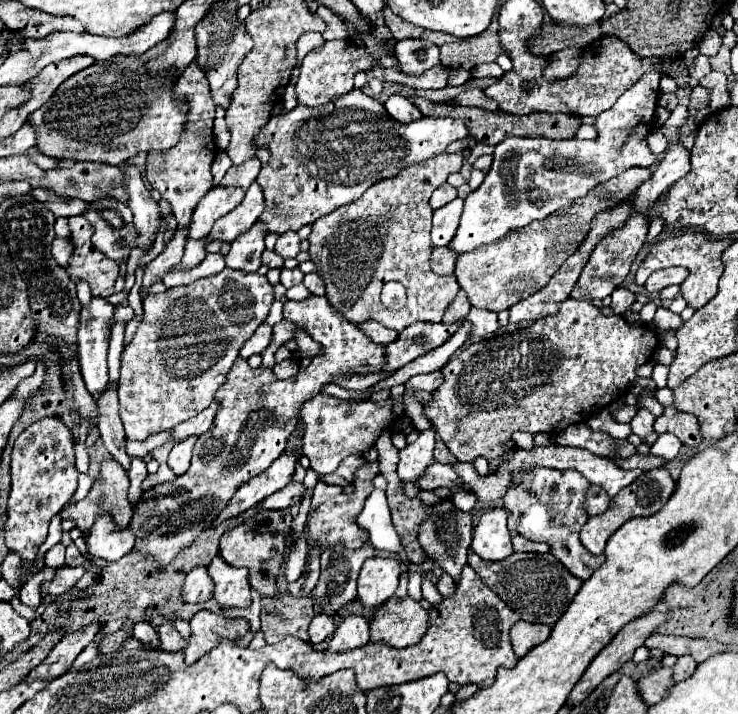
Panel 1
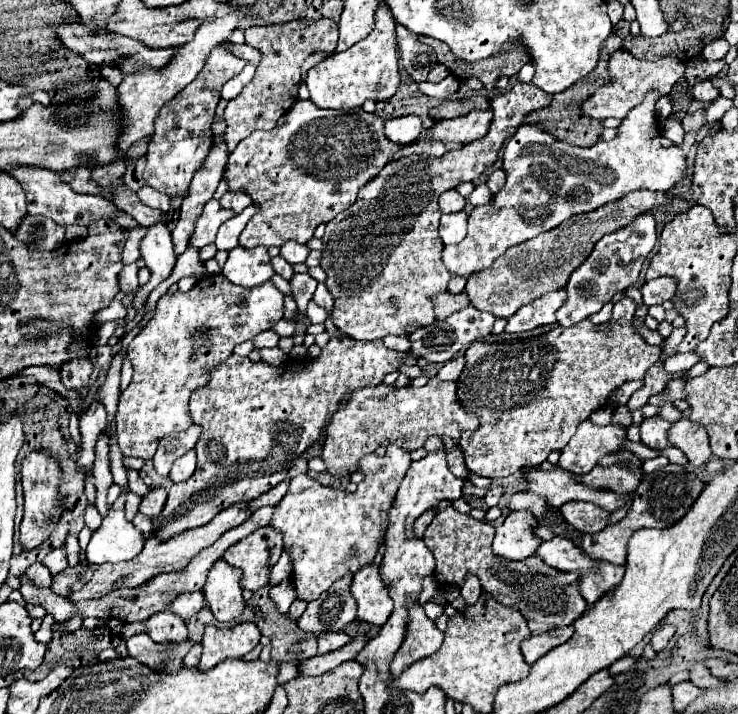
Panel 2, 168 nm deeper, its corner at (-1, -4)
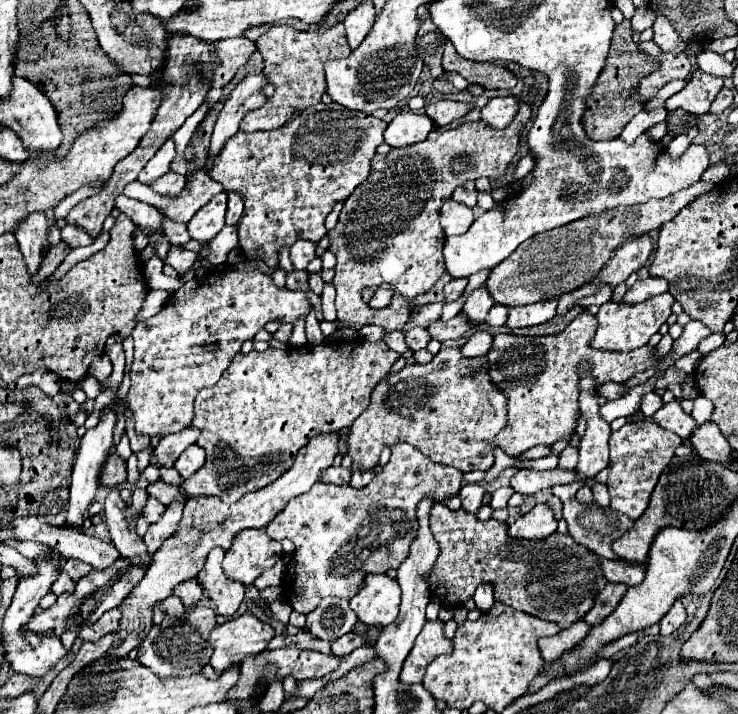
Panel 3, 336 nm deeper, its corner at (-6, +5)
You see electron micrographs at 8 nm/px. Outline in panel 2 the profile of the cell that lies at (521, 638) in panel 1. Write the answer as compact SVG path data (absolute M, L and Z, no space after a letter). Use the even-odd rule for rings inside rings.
M558 627L554 631L546 631L546 635L530 635L520 645L524 661L532 665L536 659L546 655L550 649L566 643L572 637L572 633L574 633L574 627Z

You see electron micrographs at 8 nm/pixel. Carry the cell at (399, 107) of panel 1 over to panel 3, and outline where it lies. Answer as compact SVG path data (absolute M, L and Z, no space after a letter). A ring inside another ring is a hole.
M399 112L385 130L385 142L391 148L405 148L417 142L423 142L427 134L433 130L433 122L425 114L415 112Z

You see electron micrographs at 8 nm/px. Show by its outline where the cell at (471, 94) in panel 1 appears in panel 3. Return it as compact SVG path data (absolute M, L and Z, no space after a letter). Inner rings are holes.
M441 100L435 104L429 104L425 108L425 114L437 124L437 126L447 126L457 118L463 118L471 110L471 104L465 102L453 102L453 100Z

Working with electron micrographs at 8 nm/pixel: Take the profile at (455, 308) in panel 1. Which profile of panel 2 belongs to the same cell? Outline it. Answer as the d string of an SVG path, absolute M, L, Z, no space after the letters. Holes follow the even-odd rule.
M440 293L434 297L434 309L436 309L436 319L446 319L450 317L454 311L462 309L470 305L470 299L466 293L458 293L458 295L452 295L452 293Z

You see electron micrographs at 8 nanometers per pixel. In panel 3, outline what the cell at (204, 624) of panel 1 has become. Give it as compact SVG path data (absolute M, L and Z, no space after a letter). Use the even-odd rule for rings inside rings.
M245 612L211 632L209 642L215 648L211 666L217 672L223 672L229 666L239 664L243 658L267 650L267 644L273 636L275 630L269 624L261 622L251 612Z

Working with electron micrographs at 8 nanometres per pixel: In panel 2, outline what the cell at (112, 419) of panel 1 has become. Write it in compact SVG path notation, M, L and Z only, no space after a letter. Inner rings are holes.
M126 469L126 473L128 473L128 487L130 487L130 491L134 491L136 495L146 495L148 493L148 487L146 487L146 483L140 479L140 473L138 471L134 471L134 469Z

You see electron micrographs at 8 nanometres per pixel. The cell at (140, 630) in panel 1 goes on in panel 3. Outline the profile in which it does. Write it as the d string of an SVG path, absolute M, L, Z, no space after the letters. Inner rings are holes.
M195 606L183 614L183 618L165 618L161 624L153 624L149 634L143 638L139 644L139 654L137 660L151 668L155 674L161 678L169 676L191 676L201 672L205 664L211 660L211 644L209 644L209 634L217 626L215 622L215 610L207 606Z

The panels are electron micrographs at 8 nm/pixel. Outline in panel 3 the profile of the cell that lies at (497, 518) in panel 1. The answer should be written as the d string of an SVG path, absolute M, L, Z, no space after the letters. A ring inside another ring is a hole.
M547 504L535 506L531 512L521 516L517 522L509 524L509 536L527 538L527 540L547 538L555 530L557 530L557 520L553 518L553 512Z

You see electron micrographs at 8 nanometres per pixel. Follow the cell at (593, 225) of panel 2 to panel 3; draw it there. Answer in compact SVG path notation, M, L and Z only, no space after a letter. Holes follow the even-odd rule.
M699 180L671 198L653 202L649 200L645 204L635 204L629 208L615 208L603 214L591 214L587 218L571 222L569 226L537 234L535 238L523 242L519 250L515 250L509 258L493 268L487 280L487 290L497 304L503 304L507 308L559 298L571 290L577 290L579 286L591 282L589 278L595 278L595 274L599 274L603 262L611 258L611 250L615 250L615 246L621 246L623 242L627 242L627 238L637 238L639 234L649 234L661 228L665 222L673 220L681 208L685 208L701 194L709 192L713 186L713 182Z

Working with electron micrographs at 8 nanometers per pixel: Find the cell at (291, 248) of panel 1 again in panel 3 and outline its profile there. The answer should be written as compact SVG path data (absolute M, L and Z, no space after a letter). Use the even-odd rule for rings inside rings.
M297 240L291 246L291 262L295 266L295 270L305 270L307 264L315 258L315 244L309 240Z

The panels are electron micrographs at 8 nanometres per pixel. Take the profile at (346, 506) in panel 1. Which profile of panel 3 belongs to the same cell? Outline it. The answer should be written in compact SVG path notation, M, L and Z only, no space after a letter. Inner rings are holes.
M397 444L391 448L389 464L383 466L383 472L377 474L365 488L355 490L349 484L337 486L317 482L309 492L295 496L267 526L269 538L289 538L295 544L295 554L289 562L287 580L283 584L283 596L289 606L295 612L309 614L311 610L315 610L315 606L319 606L321 598L325 596L351 600L363 588L363 578L367 574L387 574L389 570L397 570L407 558L409 546L419 530L417 504L423 498L431 498L433 502L445 502L451 496L459 494L461 482L461 470L431 462L411 444Z

